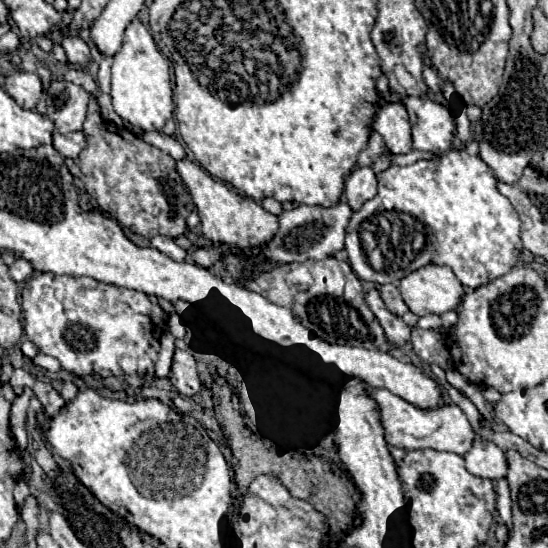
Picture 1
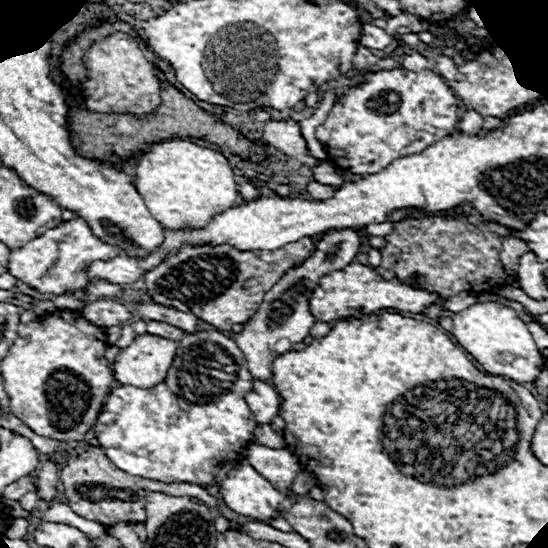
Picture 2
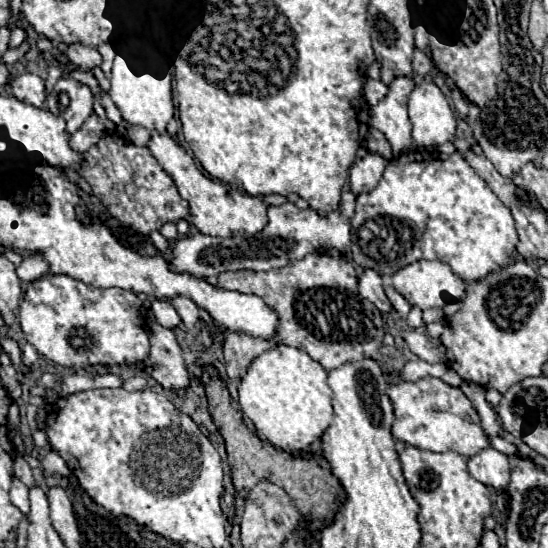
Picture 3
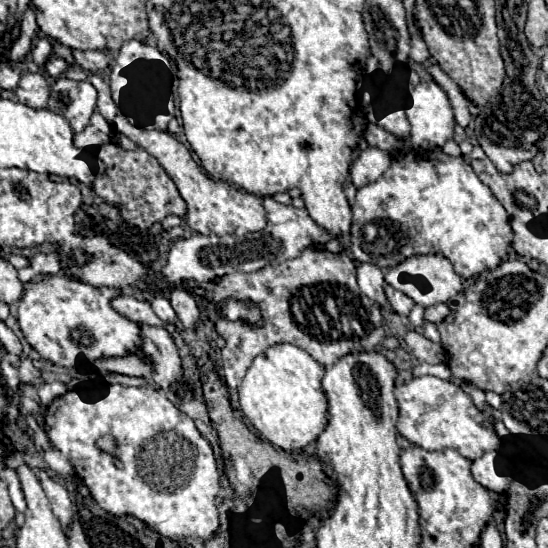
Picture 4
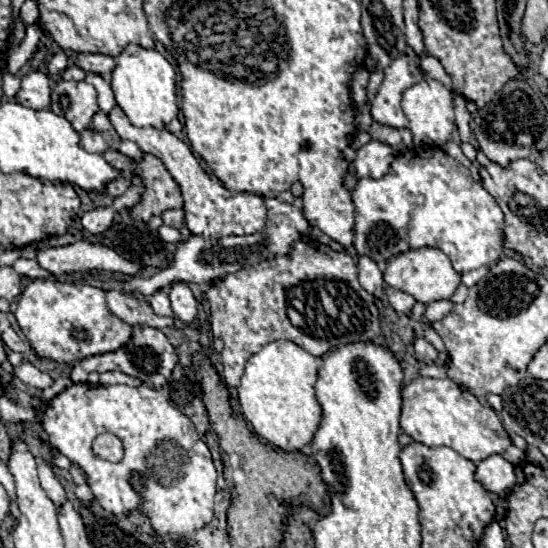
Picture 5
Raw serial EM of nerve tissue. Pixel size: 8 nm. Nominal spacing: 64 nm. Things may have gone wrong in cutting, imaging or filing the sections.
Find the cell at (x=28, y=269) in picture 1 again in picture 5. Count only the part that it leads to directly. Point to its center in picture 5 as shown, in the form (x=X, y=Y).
(x=82, y=256)

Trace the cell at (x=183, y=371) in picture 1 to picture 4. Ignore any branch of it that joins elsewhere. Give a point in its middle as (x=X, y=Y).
(x=159, y=361)

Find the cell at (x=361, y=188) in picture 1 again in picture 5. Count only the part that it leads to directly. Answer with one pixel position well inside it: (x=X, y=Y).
(x=372, y=161)

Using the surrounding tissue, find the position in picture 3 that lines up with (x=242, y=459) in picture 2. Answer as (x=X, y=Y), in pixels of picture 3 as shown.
(x=415, y=150)

